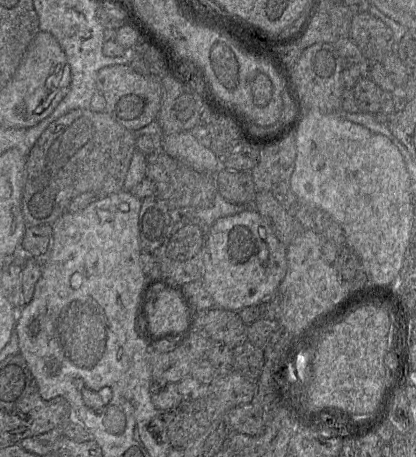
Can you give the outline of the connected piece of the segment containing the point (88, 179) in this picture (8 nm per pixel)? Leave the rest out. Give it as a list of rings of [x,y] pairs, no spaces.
[[[73,109],[44,130],[27,155],[21,212],[26,226],[50,225],[71,200],[85,192],[108,196],[123,189],[135,148],[135,134],[106,112]]]

